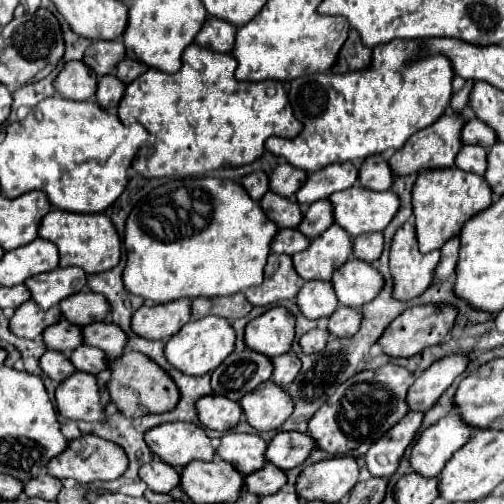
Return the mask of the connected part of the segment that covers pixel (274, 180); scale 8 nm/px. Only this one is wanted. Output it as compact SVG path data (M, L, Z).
M281 163L271 175L269 175L269 191L281 195L281 197L293 197L297 193L297 189L305 183L307 179L307 173L293 167L293 165L287 165L287 163Z

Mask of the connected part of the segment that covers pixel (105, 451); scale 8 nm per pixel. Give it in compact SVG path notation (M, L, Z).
M81 435L77 439L71 439L65 453L59 453L49 461L47 473L57 479L75 479L79 485L87 485L93 481L113 481L119 479L127 469L127 457L121 447L117 447L113 441L105 441L97 435Z

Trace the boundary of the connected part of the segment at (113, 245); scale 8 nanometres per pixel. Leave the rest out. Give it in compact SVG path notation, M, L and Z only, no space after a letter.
M51 209L51 213L47 213L41 219L37 233L41 239L53 241L57 245L61 267L75 265L81 267L85 273L103 273L105 269L113 269L121 257L119 235L105 213L83 215L83 213L65 213L59 209Z

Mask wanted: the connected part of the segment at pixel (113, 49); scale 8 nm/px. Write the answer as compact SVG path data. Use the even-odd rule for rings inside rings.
M121 39L93 41L85 51L85 65L89 65L97 75L109 75L115 71L117 63L125 57L125 45Z

